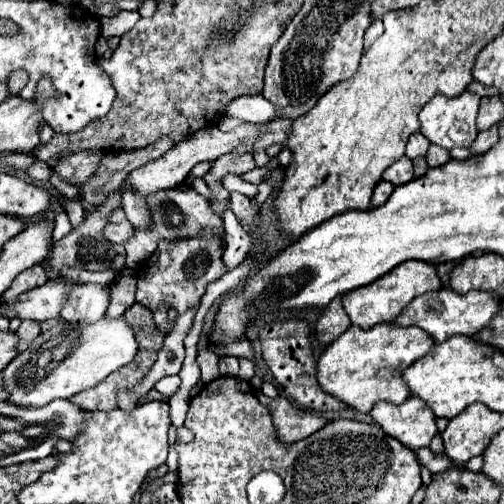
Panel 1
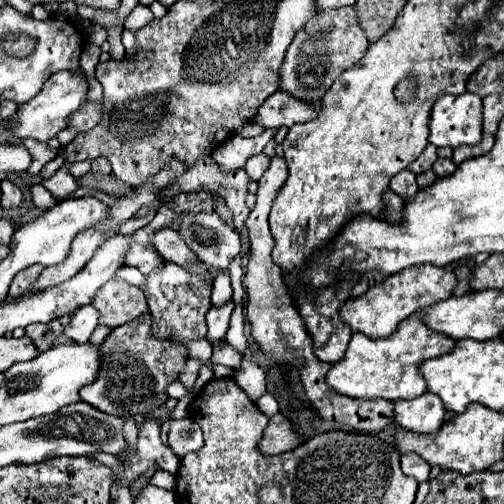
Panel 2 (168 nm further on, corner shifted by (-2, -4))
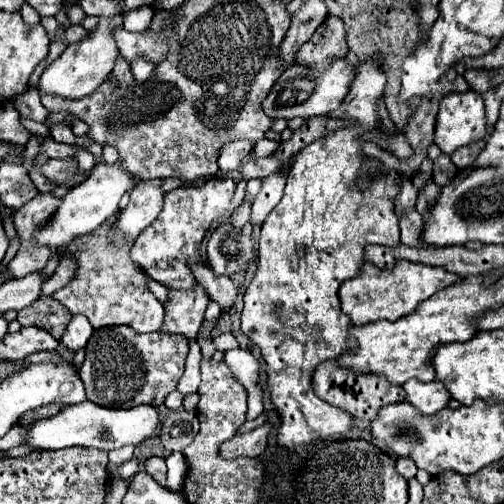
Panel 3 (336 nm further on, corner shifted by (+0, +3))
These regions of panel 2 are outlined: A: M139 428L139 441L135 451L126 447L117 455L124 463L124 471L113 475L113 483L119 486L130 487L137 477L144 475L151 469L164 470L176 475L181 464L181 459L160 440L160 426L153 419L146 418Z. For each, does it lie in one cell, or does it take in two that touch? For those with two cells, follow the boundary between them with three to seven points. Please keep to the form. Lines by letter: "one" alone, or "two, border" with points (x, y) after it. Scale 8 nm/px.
A: one

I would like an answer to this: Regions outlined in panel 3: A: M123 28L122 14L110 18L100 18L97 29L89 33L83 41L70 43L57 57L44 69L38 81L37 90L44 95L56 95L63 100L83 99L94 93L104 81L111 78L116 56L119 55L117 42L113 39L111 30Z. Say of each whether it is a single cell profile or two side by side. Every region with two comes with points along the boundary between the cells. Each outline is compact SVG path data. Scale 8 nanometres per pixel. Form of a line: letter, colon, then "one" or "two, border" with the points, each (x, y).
A: one

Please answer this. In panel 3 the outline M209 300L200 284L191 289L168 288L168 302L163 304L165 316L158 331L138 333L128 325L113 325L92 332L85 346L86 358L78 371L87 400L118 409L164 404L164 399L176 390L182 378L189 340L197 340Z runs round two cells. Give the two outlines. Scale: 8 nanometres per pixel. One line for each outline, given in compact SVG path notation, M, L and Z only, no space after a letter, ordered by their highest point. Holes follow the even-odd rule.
M200 284L193 285L191 289L168 288L168 302L163 304L165 316L160 332L197 340L209 300L208 293Z
M128 325L101 327L92 332L85 346L85 359L79 368L79 377L84 384L87 400L102 407L131 409L137 405L158 407L165 403L166 397L176 390L178 381L185 371L189 339L179 334L138 333Z

